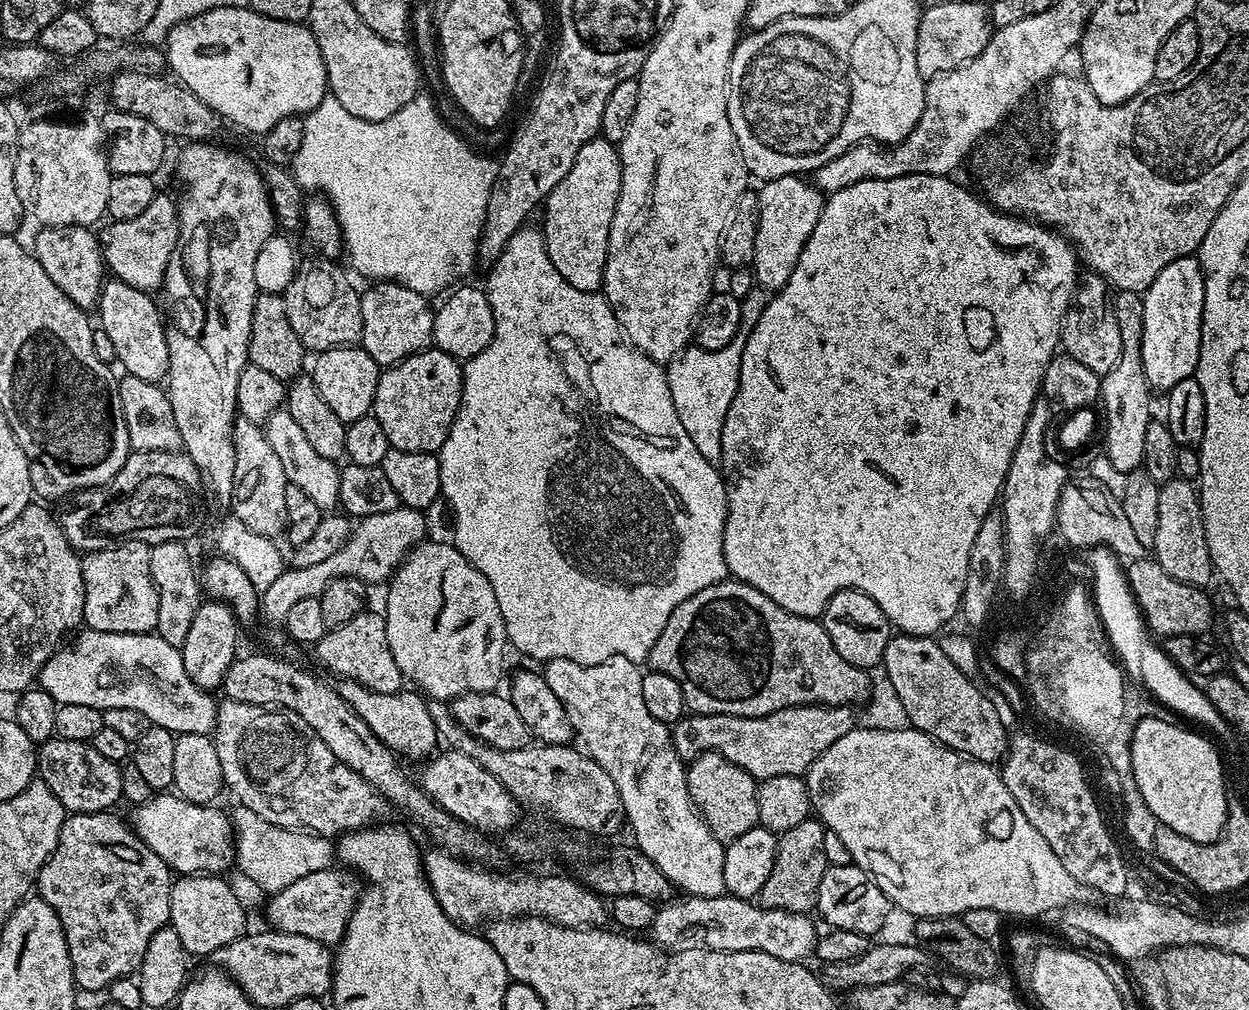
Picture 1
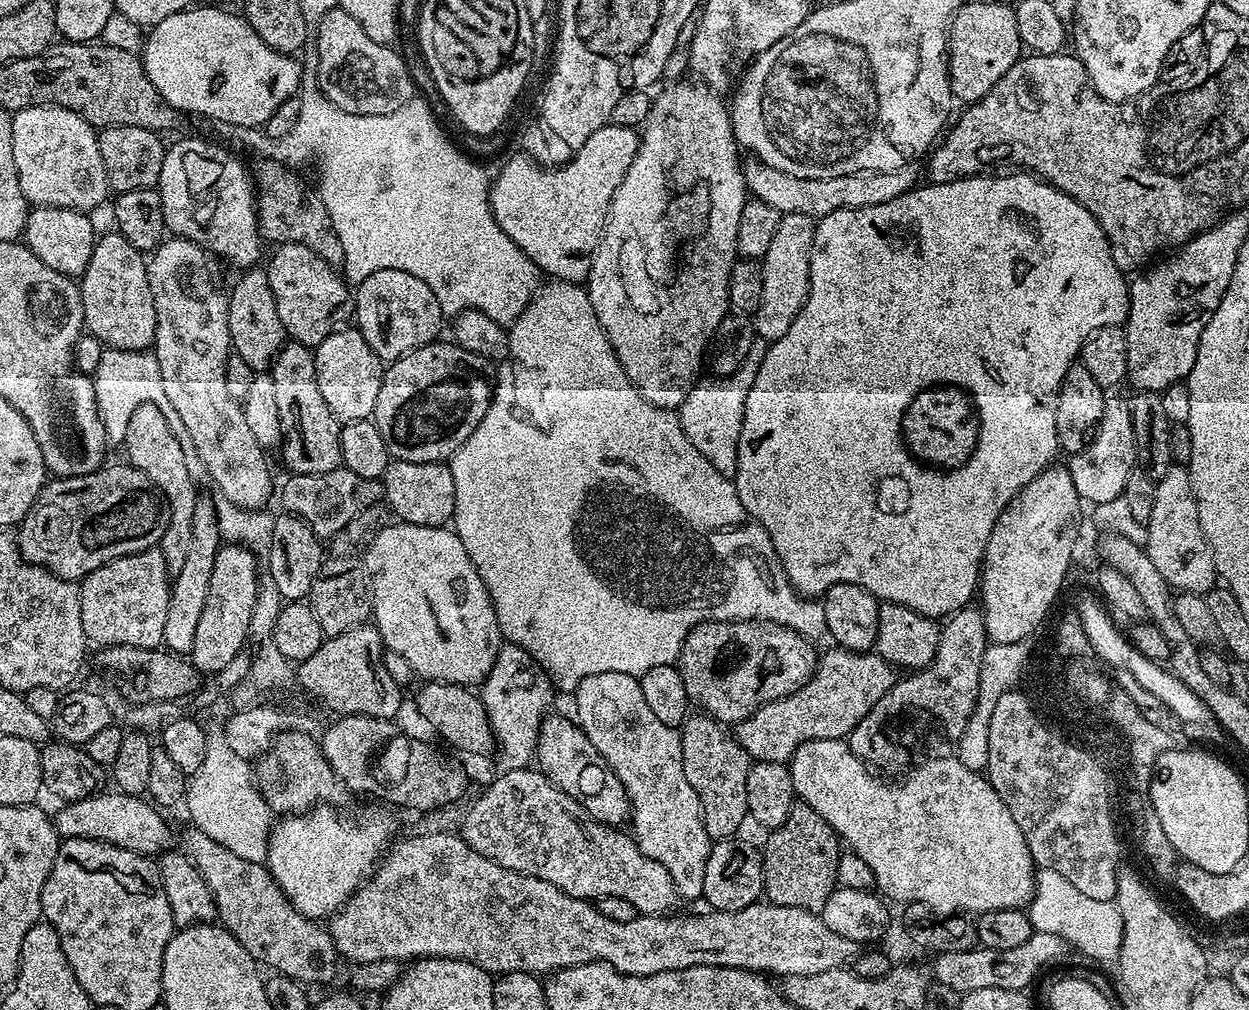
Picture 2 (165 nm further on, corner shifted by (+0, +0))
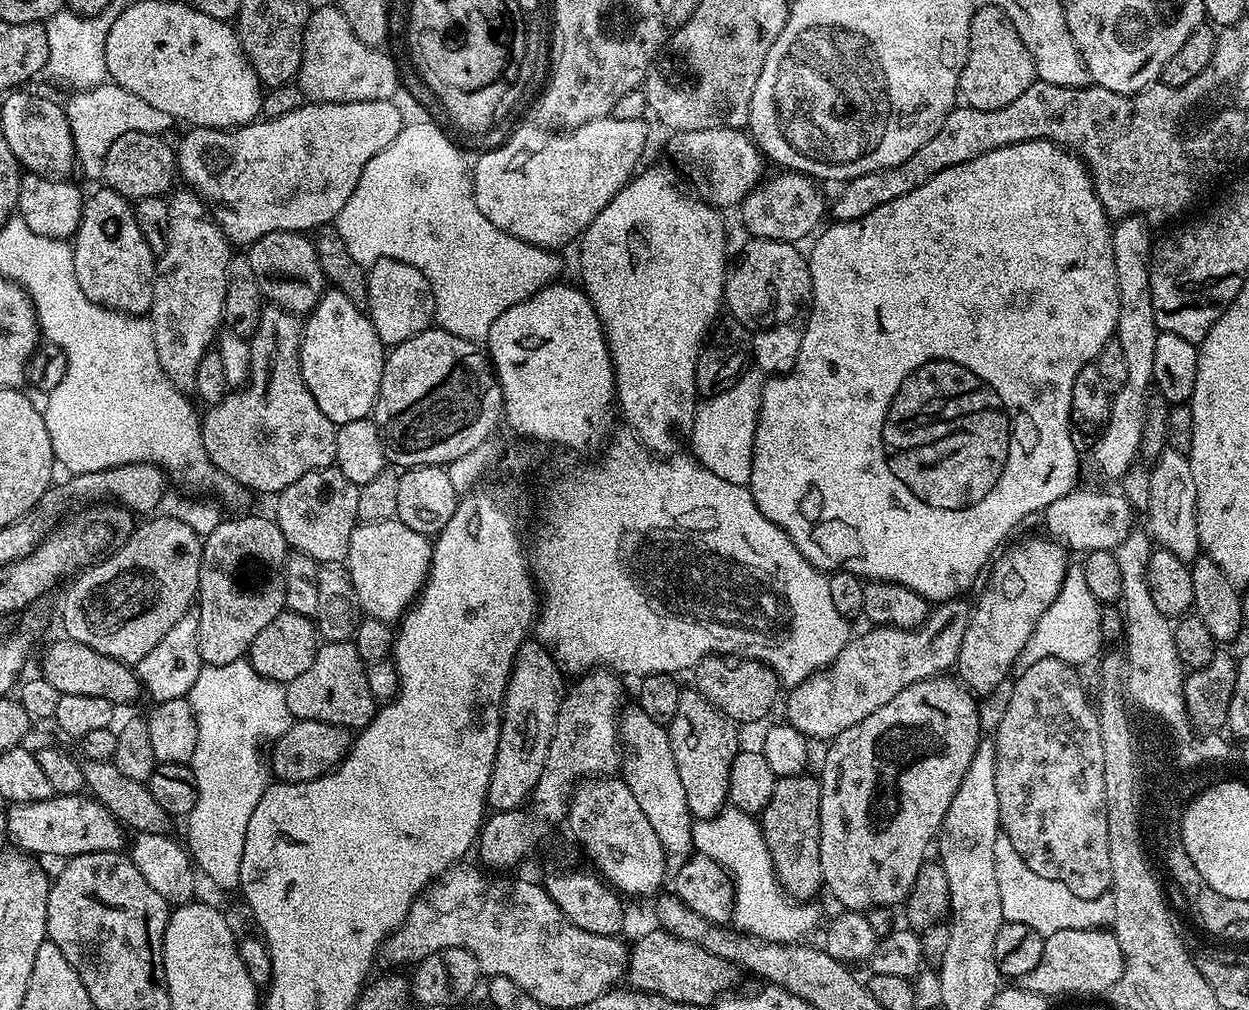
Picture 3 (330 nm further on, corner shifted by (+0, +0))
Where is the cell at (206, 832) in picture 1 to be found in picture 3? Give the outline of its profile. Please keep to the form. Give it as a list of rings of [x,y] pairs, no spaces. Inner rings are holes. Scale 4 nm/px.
[[[53,794],[49,800],[12,804],[8,812],[8,832],[17,849],[35,854],[37,857],[64,856],[71,858],[91,852],[118,852],[125,847],[126,829],[106,806],[88,794],[58,796]]]

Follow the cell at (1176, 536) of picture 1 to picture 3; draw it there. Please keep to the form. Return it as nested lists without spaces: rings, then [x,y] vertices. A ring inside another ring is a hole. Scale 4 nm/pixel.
[[[1166,447],[1151,465],[1150,502],[1146,509],[1148,515],[1147,531],[1159,547],[1165,548],[1174,558],[1191,562],[1201,555],[1196,521],[1196,491],[1194,490],[1194,470],[1190,470],[1187,456],[1178,454]]]

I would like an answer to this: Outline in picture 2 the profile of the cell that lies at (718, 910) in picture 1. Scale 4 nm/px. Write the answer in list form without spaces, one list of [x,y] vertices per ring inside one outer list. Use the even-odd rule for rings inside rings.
[[[424,832],[421,836],[406,837],[401,844],[391,845],[386,859],[374,875],[365,880],[343,908],[327,921],[328,932],[343,959],[345,956],[357,965],[441,956],[465,960],[489,974],[551,974],[560,968],[601,960],[617,968],[624,976],[649,976],[690,966],[718,966],[744,968],[748,972],[783,978],[843,968],[855,961],[862,951],[857,941],[834,934],[817,913],[771,902],[757,902],[733,912],[704,910],[701,916],[637,914],[630,922],[614,922],[600,913],[595,903],[574,898],[550,882],[498,866],[498,862],[478,854],[478,850],[471,848],[463,836],[452,832]]]

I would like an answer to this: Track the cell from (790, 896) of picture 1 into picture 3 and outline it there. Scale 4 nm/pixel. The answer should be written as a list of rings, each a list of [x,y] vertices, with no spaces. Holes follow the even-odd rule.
[[[808,775],[779,777],[770,802],[758,816],[778,882],[797,902],[811,901],[816,898],[812,896],[824,888],[820,857],[820,781],[815,775]]]

